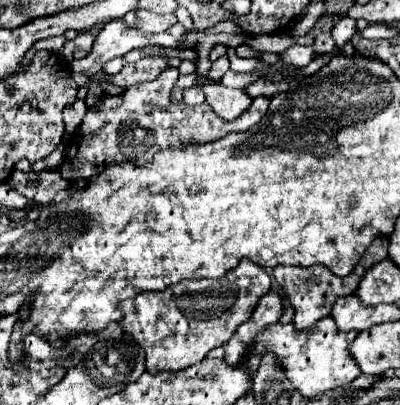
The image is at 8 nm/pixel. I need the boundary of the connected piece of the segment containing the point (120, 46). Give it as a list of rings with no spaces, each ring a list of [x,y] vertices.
[[[109,21],[97,35],[93,49],[83,59],[73,59],[73,72],[94,76],[103,71],[103,65],[115,57],[123,57],[135,47],[149,45],[151,41],[141,31],[127,27],[123,21]]]

